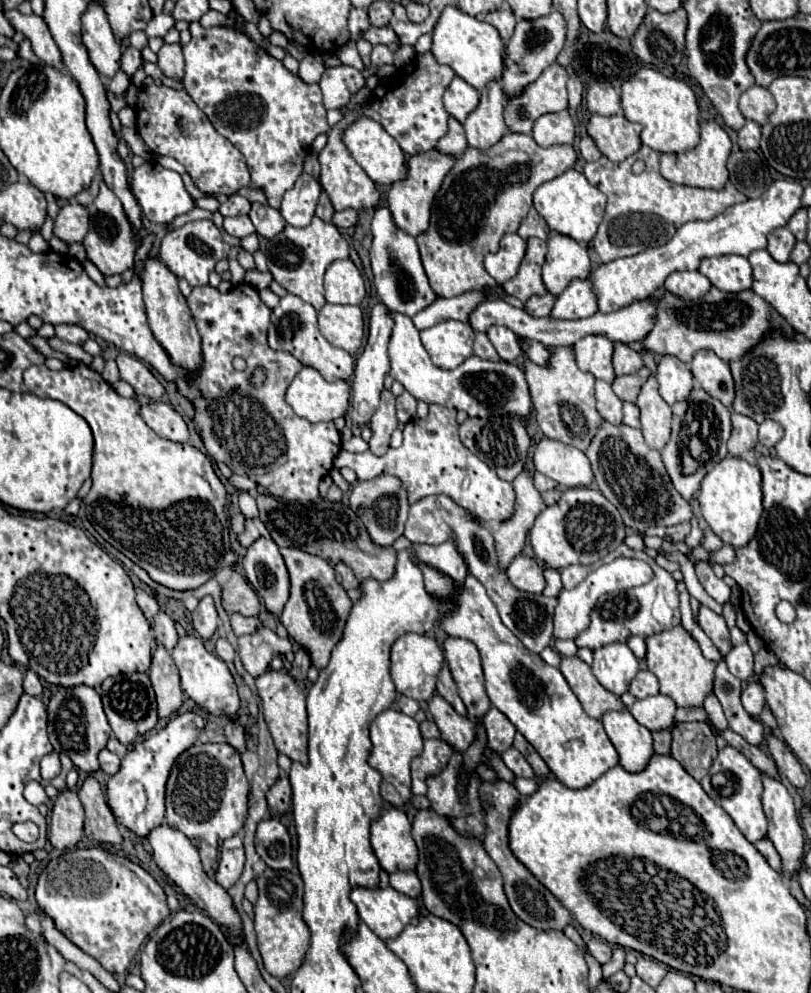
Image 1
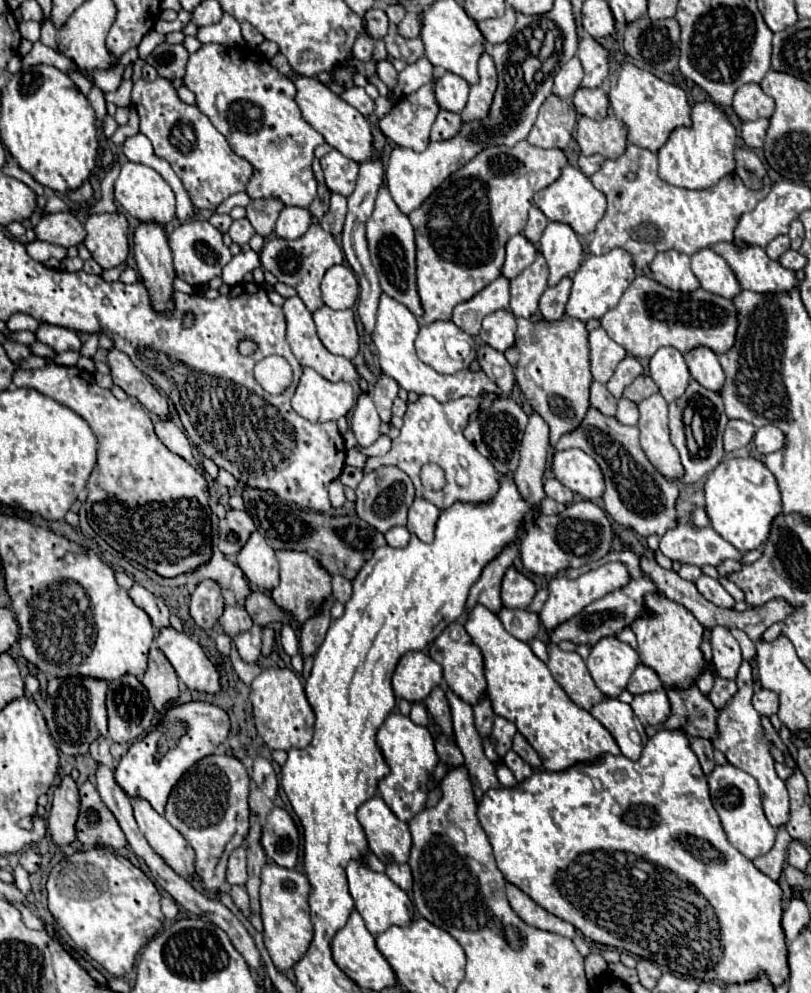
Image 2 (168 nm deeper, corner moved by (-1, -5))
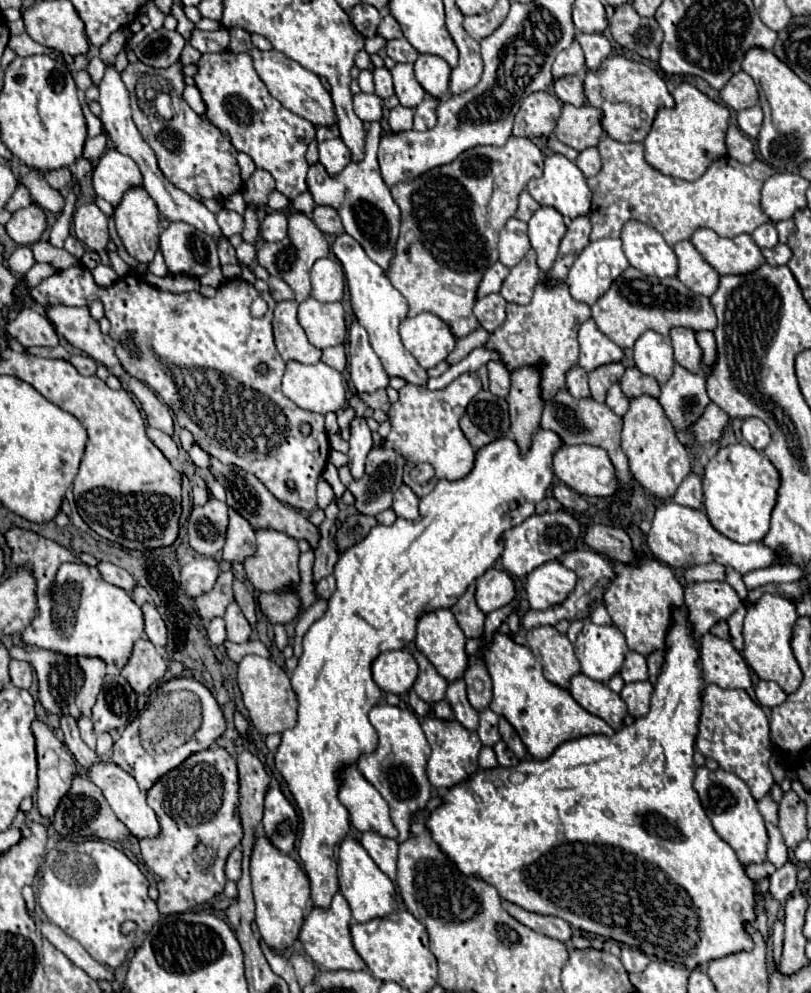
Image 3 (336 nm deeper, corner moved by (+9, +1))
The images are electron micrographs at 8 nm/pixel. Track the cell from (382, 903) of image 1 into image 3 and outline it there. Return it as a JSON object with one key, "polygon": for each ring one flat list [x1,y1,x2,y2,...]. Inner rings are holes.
{"polygon":[[343,840,339,848,339,870,341,870,341,894,347,898,353,918,357,922,367,922,379,916,389,916,394,910,395,885,371,860,365,848,357,840]]}

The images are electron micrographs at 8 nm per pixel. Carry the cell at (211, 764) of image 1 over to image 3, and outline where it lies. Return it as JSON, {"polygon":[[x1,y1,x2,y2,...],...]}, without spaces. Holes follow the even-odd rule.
{"polygon":[[209,748,203,752,197,752,189,756,183,764,167,772,161,780,155,782,155,786,147,792,147,802,155,810,159,824,161,824,161,834,153,840,141,840,141,854,147,866,161,878,159,882,159,898,157,898,157,908,161,914,177,914,191,910,197,904,207,902,215,894,219,894,225,886,225,874,221,868,213,870,209,868,201,858,197,858,197,844,207,844,209,850,217,850,223,840,229,836,229,850,239,844,241,840,241,824,239,824,239,782,237,782,237,764,235,760,223,750,223,748]]}

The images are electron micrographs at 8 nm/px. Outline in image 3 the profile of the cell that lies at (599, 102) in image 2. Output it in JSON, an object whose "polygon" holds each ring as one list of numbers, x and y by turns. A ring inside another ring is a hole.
{"polygon":[[563,76,555,80,555,94,561,102,573,104,573,106,583,106,587,102,585,92,583,92,583,80,579,76]]}

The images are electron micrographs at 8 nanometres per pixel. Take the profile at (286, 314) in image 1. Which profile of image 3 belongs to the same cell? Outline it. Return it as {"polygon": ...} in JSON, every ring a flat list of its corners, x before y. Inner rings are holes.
{"polygon":[[283,300,277,304,273,318,273,334,283,360,297,360,301,364,317,364,321,360,321,350,307,340,297,320,295,300]]}

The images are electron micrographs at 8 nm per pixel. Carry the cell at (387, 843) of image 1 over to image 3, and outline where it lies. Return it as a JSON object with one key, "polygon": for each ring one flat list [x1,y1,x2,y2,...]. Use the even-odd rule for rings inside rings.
{"polygon":[[357,766,343,770,339,800,349,810,351,824,359,832,377,832,383,838,397,838,385,798,363,778]]}

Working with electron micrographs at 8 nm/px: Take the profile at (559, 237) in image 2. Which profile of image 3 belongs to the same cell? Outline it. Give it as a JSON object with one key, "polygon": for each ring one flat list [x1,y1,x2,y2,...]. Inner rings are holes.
{"polygon":[[539,208,529,220,529,240,537,252,537,266,547,272,559,252,559,242,565,236,567,228,563,216,555,208]]}

